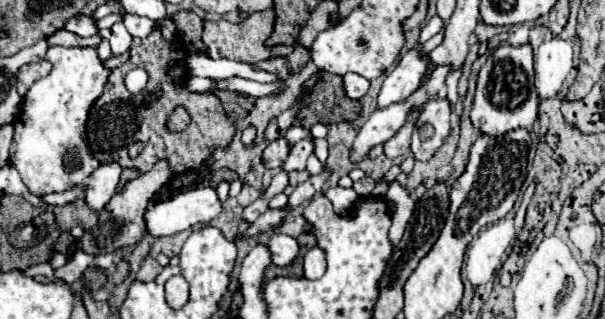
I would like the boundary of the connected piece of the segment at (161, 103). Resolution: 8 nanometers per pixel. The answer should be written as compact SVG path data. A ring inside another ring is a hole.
M157 30L147 38L133 38L131 58L109 74L103 94L89 110L87 140L91 154L99 160L99 164L117 162L121 168L135 168L139 172L147 172L157 160L167 158L173 170L183 172L198 169L209 158L209 154L213 154L215 150L223 150L233 140L235 124L229 120L223 104L213 94L195 94L173 86L173 78L181 78L187 74L185 58L187 50L171 48L171 44L165 42ZM137 66L147 70L149 82L139 96L133 96L127 92L123 80L125 74ZM177 106L187 108L187 112L191 114L191 124L183 132L173 134L167 130L165 122ZM133 142L145 144L143 156L139 156L137 160L131 160L127 154L127 146Z

